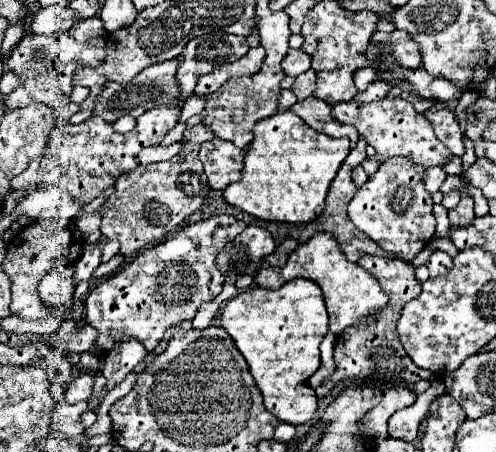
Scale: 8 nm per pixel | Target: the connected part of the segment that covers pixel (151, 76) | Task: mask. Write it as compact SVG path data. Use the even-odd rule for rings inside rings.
M178 58L162 62L162 64L154 64L154 66L146 68L144 72L140 72L126 86L108 82L104 86L104 90L102 90L102 94L96 98L94 116L100 116L100 118L104 118L108 122L114 122L124 114L130 114L130 116L138 118L140 114L144 114L144 112L148 112L148 110L152 110L156 106L162 106L162 104L168 104L168 102L176 104L176 100L180 100L180 88L176 86L176 68L178 68L178 64L180 64Z

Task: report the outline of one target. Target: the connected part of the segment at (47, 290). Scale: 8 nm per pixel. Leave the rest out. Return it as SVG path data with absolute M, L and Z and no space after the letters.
M60 266L48 272L38 286L44 304L56 308L60 306L70 308L74 304L74 288L76 288L76 284L72 284L72 276L74 276L74 266Z

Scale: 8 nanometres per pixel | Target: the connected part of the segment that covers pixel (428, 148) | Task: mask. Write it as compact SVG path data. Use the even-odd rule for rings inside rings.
M400 96L382 98L370 104L358 102L332 104L332 118L340 124L352 124L358 130L358 134L368 142L368 146L376 148L376 152L384 158L404 156L414 164L430 168L444 164L444 160L450 156L448 148L444 148L444 144L440 144L440 140L434 136L432 124L428 124L424 114L416 112L416 108Z

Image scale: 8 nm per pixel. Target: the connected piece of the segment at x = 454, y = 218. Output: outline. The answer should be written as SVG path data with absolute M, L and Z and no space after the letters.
M462 192L462 198L460 198L458 206L452 208L448 214L450 214L452 224L458 224L458 226L470 224L474 220L474 200L466 192Z

